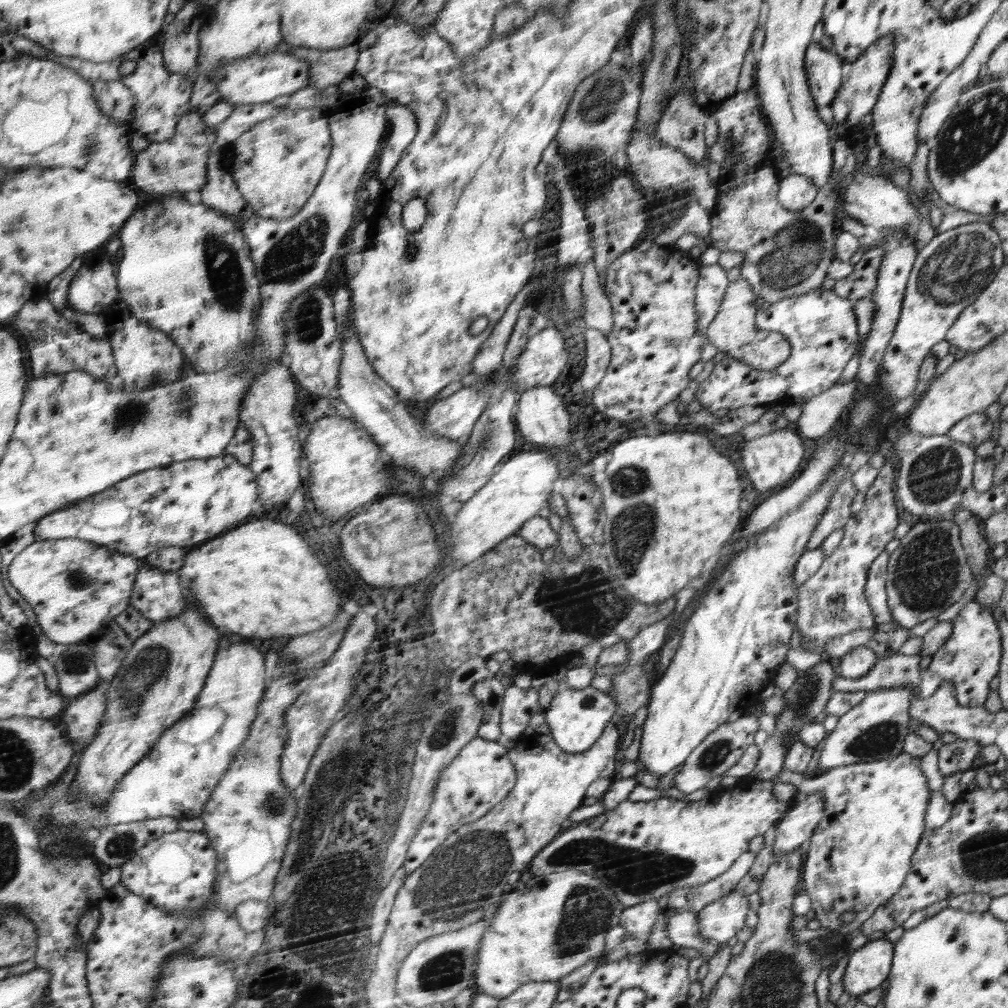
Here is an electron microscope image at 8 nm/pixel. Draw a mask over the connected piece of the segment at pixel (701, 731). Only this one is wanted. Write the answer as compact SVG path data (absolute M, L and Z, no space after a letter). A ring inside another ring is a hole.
M845 455L844 461L840 462L837 469L834 469L796 510L772 524L766 534L758 536L754 542L750 542L746 550L740 551L706 596L700 600L700 606L684 626L681 642L668 669L664 675L653 681L651 697L646 704L648 715L643 724L636 761L638 767L653 775L664 776L672 768L682 764L694 748L730 718L732 712L740 711L740 708L750 709L760 701L763 686L774 680L774 676L770 676L770 670L784 662L792 630L797 625L796 608L799 604L796 602L796 584L793 582L794 569L802 554L805 554L810 538L814 530L817 530L818 522L825 514L839 482L847 474L852 474L848 468L849 458L850 455Z

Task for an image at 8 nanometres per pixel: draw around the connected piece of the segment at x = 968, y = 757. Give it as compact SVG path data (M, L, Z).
M958 739L944 744L938 753L938 768L948 778L955 770L969 770L976 754L981 751L981 744L974 739Z

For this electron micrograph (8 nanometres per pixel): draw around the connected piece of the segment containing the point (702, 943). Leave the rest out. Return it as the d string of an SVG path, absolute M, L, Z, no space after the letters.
M683 912L667 917L666 932L675 948L694 948L700 952L700 958L708 962L718 950L719 942L705 939L699 933L697 912Z

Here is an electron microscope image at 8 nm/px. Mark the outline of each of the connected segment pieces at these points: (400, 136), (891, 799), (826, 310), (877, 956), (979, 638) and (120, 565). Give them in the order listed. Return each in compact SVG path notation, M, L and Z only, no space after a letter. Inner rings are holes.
M387 100L388 114L390 114L390 123L392 131L388 136L386 146L382 149L380 159L380 170L378 170L378 180L381 183L388 181L388 177L394 171L394 167L401 159L402 153L408 145L413 141L417 131L417 124L411 110L402 106L399 102Z
M906 753L890 760L876 760L874 762L860 762L848 766L839 766L826 771L826 773L813 774L811 776L793 773L791 770L784 768L778 773L774 781L793 784L796 786L798 797L800 798L809 796L812 793L822 794L823 801L825 802L825 812L820 824L817 825L816 832L810 838L811 844L806 854L806 862L803 862L803 891L809 896L812 903L811 909L814 910L815 919L818 920L820 926L824 926L824 928L828 928L836 932L836 934L852 933L856 928L861 928L881 905L884 905L886 901L889 901L896 893L900 892L901 886L905 885L906 878L909 877L909 874L913 873L913 854L918 854L917 846L927 829L925 826L926 812L929 811L929 806L934 798L934 786L930 786L930 774L926 774L926 770L922 770L922 757L912 757ZM852 911L855 912L854 920L850 923L844 923L841 920L842 914Z
M824 287L774 304L763 304L758 310L757 325L763 331L782 333L789 340L792 352L788 360L777 369L766 371L756 370L738 358L719 356L712 373L696 391L695 398L707 411L778 403L790 406L795 404L794 398L802 398L806 403L838 382L846 362L850 362L858 348L854 301Z
M885 936L869 941L862 948L853 951L841 978L844 991L859 998L880 987L889 976L893 948L893 942Z
M966 603L959 614L952 620L953 631L948 640L932 654L932 660L928 668L922 672L919 698L926 700L930 695L946 681L950 681L955 688L955 697L962 706L982 706L986 702L986 696L990 692L990 680L996 679L998 666L1001 666L1001 658L1004 655L1004 643L1001 641L1000 627L998 620L993 617L989 610L986 610L980 603Z
M70 538L34 541L24 553L16 557L9 570L9 578L34 606L46 636L60 644L72 644L88 638L130 608L141 569L142 562L136 557L112 551L88 540Z

